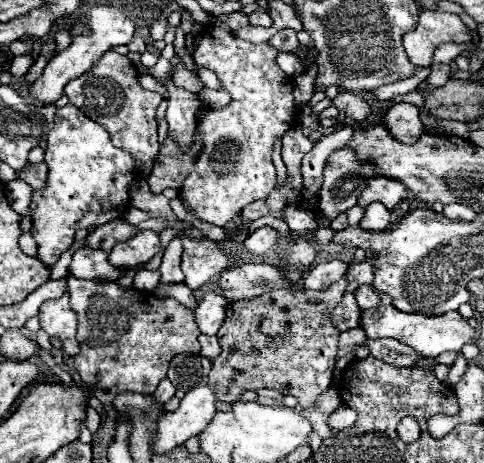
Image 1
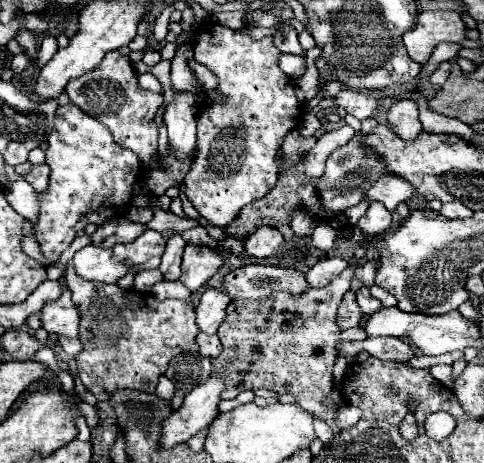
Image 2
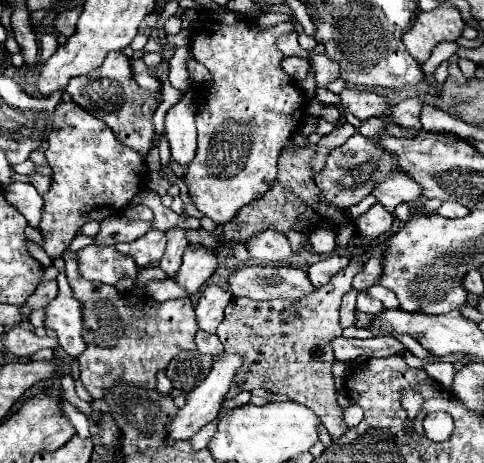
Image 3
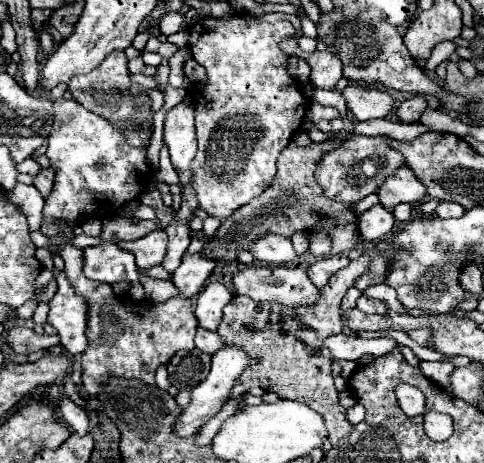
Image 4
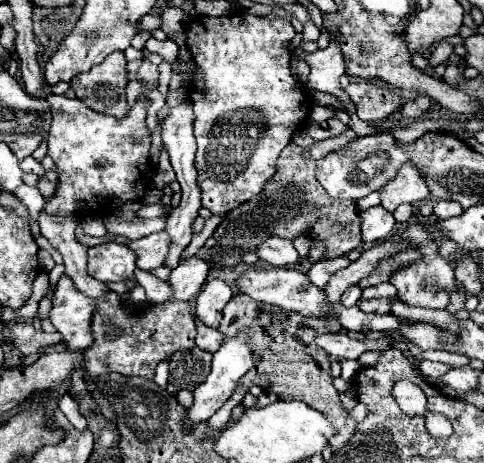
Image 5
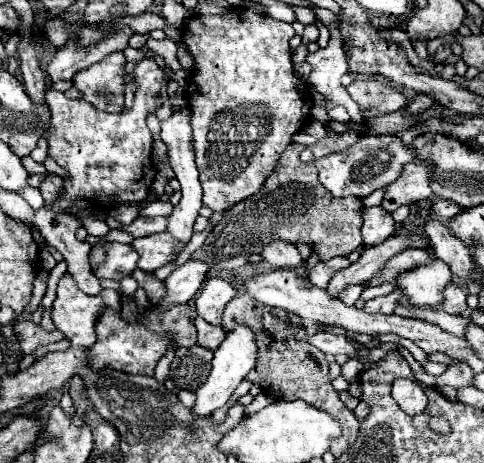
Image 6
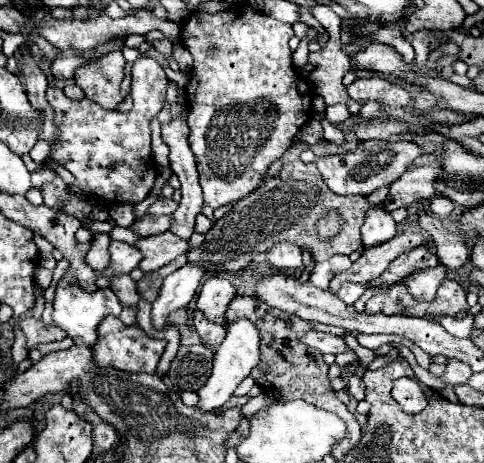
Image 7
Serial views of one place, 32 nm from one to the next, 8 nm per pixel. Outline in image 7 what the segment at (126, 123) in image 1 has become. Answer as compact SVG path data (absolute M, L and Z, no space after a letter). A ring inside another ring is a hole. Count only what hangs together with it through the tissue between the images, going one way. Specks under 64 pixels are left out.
M110 52L100 60L78 68L74 82L84 90L88 100L100 104L104 110L116 110L122 102L120 82L124 78L124 64L126 60L122 52Z

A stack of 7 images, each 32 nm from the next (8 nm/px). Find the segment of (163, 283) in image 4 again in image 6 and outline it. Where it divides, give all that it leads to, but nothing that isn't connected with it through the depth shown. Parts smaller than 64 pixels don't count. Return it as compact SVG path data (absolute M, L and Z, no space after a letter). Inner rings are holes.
M136 268L134 274L132 274L132 278L138 282L139 286L144 288L147 298L152 304L158 303L166 296L164 282L154 278L154 274L148 274L148 272Z

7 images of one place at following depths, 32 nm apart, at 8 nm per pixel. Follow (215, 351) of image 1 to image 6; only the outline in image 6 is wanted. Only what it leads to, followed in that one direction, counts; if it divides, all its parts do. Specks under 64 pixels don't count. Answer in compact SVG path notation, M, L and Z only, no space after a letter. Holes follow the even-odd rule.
M200 316L194 318L194 324L196 324L196 330L198 330L198 344L202 348L216 350L222 344L222 340L226 338L226 332L220 326L212 326L212 324L204 322Z

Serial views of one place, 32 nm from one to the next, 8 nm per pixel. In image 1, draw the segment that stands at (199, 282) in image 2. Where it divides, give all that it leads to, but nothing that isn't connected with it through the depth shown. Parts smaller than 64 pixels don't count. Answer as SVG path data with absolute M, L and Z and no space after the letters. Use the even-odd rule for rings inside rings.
M182 230L176 234L182 240L182 272L186 276L186 286L196 290L206 284L212 276L220 274L226 268L232 268L240 258L230 250L220 248L210 238L192 238Z

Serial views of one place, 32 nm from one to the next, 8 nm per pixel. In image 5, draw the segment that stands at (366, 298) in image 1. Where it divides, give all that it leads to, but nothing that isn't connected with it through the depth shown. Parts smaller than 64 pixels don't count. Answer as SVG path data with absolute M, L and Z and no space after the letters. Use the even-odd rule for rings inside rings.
M380 298L380 300L360 300L358 306L364 312L390 312L390 300L384 300L384 298Z

